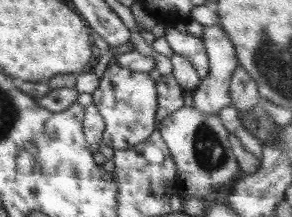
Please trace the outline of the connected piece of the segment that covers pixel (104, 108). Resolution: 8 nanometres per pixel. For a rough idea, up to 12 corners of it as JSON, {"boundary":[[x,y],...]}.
{"boundary":[[111,63],[91,95],[101,145],[130,149],[157,129],[149,73]]}

